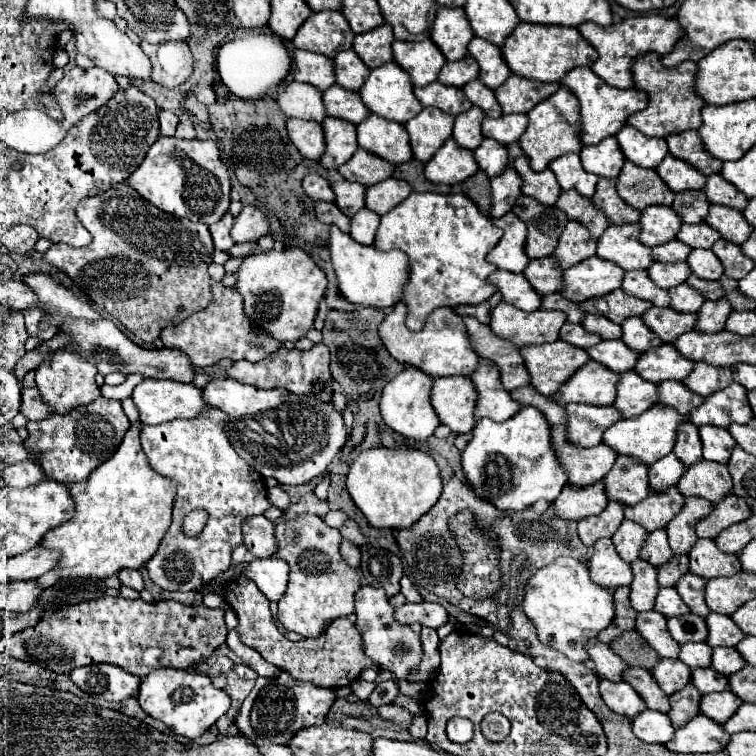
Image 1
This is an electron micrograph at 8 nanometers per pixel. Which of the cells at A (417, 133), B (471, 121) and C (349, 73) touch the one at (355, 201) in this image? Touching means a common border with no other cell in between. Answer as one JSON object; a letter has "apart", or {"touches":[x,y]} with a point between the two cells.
{"A":"apart","B":"apart","C":"apart"}

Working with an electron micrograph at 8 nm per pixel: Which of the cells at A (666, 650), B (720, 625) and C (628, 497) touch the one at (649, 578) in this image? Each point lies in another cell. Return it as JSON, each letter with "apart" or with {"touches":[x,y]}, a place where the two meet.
{"A":{"touches":[645,610]},"B":"apart","C":"apart"}

